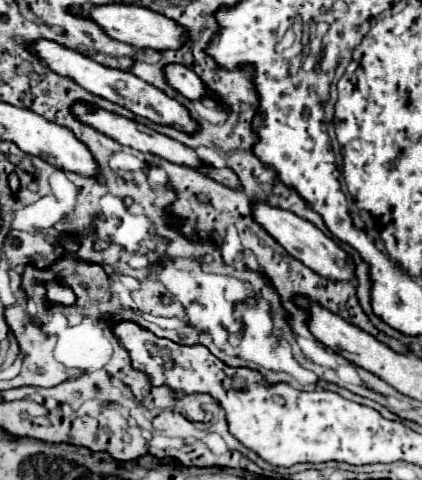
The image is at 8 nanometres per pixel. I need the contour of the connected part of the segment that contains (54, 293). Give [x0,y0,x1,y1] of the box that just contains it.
[44,278,76,306]

